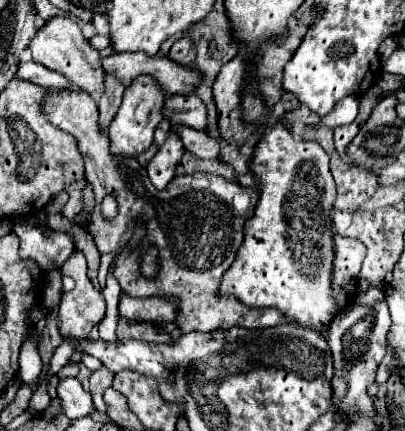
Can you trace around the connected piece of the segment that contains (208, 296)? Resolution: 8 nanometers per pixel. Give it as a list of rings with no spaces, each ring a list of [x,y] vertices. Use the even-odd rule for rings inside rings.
[[[69,87],[69,89],[47,89],[45,97],[41,101],[41,111],[45,113],[45,117],[65,129],[67,133],[75,135],[79,141],[79,151],[85,157],[85,173],[87,173],[87,181],[93,185],[95,189],[95,197],[97,197],[97,207],[93,213],[93,221],[89,231],[95,237],[95,245],[99,249],[99,253],[113,253],[125,231],[127,225],[131,221],[135,223],[143,223],[145,225],[145,235],[143,239],[137,243],[135,249],[129,249],[129,243],[125,243],[125,247],[121,249],[121,253],[115,255],[113,265],[111,265],[111,273],[113,277],[119,281],[121,289],[125,295],[129,297],[175,297],[179,299],[179,307],[177,307],[177,317],[175,317],[175,325],[181,333],[191,333],[191,331],[215,331],[215,329],[231,329],[231,327],[245,327],[245,329],[257,329],[257,327],[273,327],[273,325],[281,325],[283,317],[279,311],[275,309],[251,309],[245,307],[243,303],[239,303],[235,297],[217,297],[217,287],[219,281],[223,277],[223,273],[229,269],[229,265],[233,263],[231,259],[231,251],[233,257],[243,241],[243,225],[245,221],[253,215],[255,203],[257,203],[257,191],[253,187],[241,187],[235,181],[227,181],[223,177],[217,175],[207,175],[207,173],[193,173],[193,175],[177,175],[173,177],[173,181],[167,185],[167,189],[159,191],[153,187],[153,183],[147,177],[145,167],[133,159],[133,157],[111,157],[109,153],[109,137],[99,133],[99,111],[97,111],[97,103],[95,99],[85,93],[83,89],[77,87]],[[113,193],[119,201],[119,215],[117,219],[109,225],[99,217],[99,203],[105,195]],[[147,247],[155,247],[159,251],[159,271],[155,277],[145,277],[141,273],[141,253]]]

